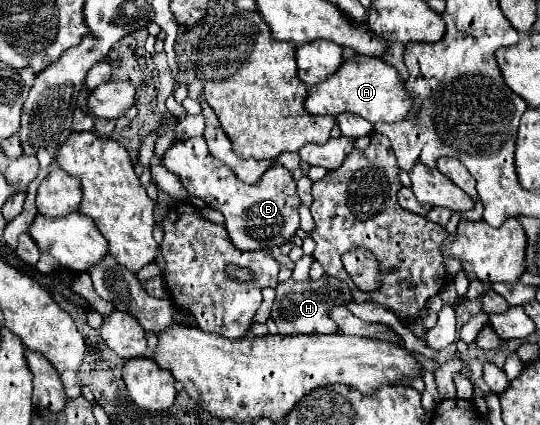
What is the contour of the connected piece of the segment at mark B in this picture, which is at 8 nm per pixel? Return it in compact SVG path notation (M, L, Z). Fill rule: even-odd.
M193 137L185 141L177 139L175 145L171 145L165 151L161 165L181 179L183 187L191 197L201 197L207 203L207 207L223 213L229 239L241 251L281 247L289 243L295 231L299 229L297 207L301 199L295 191L295 181L291 173L281 165L271 165L263 173L259 183L241 183L235 177L235 173L231 173L231 169L227 169L221 161L215 161L215 157L211 157L207 141L203 137Z

